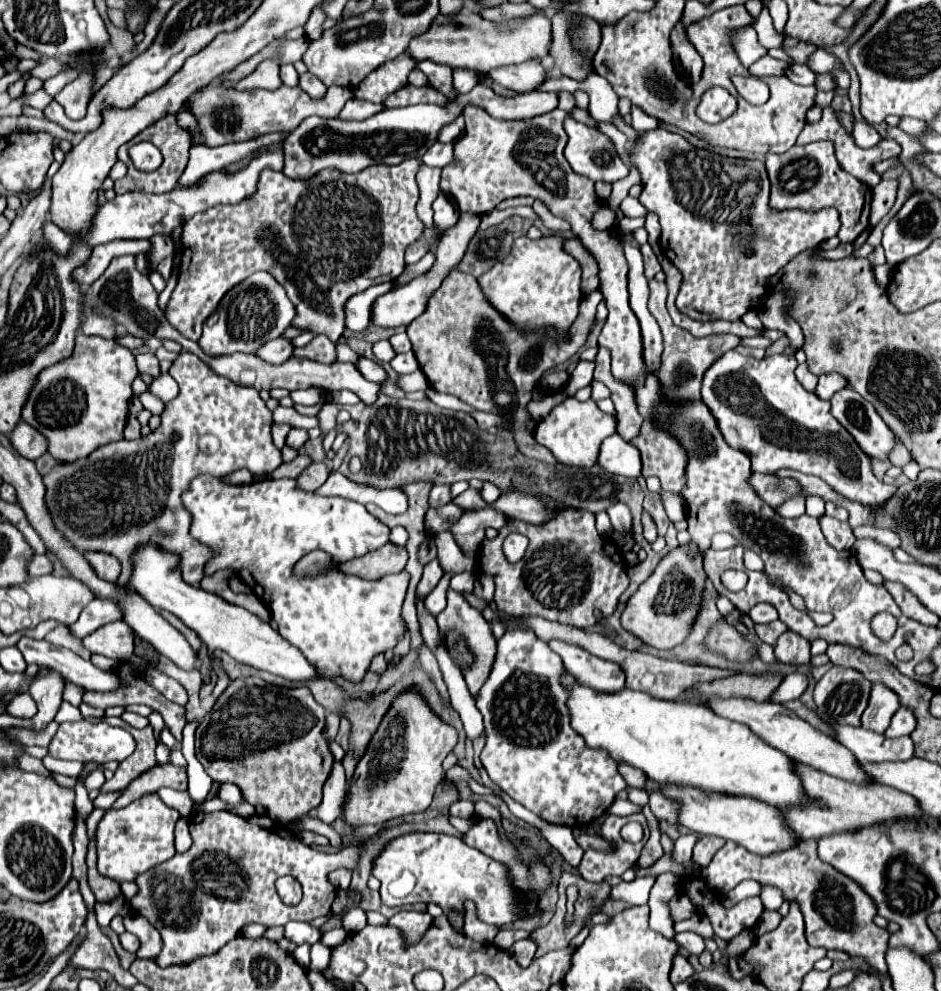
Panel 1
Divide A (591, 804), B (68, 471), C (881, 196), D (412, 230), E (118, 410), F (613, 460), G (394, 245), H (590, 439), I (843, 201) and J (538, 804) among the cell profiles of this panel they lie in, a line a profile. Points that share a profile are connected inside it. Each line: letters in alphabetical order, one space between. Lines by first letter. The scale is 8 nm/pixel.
A J
B
C
D G
E
F
H
I

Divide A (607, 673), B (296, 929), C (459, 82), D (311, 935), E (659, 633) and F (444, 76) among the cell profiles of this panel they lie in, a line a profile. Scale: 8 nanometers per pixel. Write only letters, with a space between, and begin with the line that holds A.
A
B D
C
E
F

